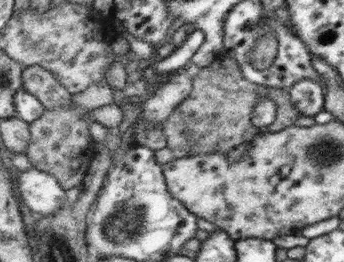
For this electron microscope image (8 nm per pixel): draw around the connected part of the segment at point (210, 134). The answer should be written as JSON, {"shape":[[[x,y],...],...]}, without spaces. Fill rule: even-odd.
{"shape":[[[226,56],[222,60],[214,59],[204,68],[198,68],[200,72],[196,72],[196,76],[192,76],[190,80],[189,95],[175,106],[162,122],[160,129],[165,138],[165,147],[173,151],[174,159],[196,154],[227,152],[233,147],[242,146],[260,132],[277,132],[292,126],[298,117],[298,112],[289,99],[288,88],[248,83],[240,74],[234,72],[234,61]],[[264,96],[279,106],[275,107],[274,120],[267,128],[257,128],[252,123],[253,106]]]}

